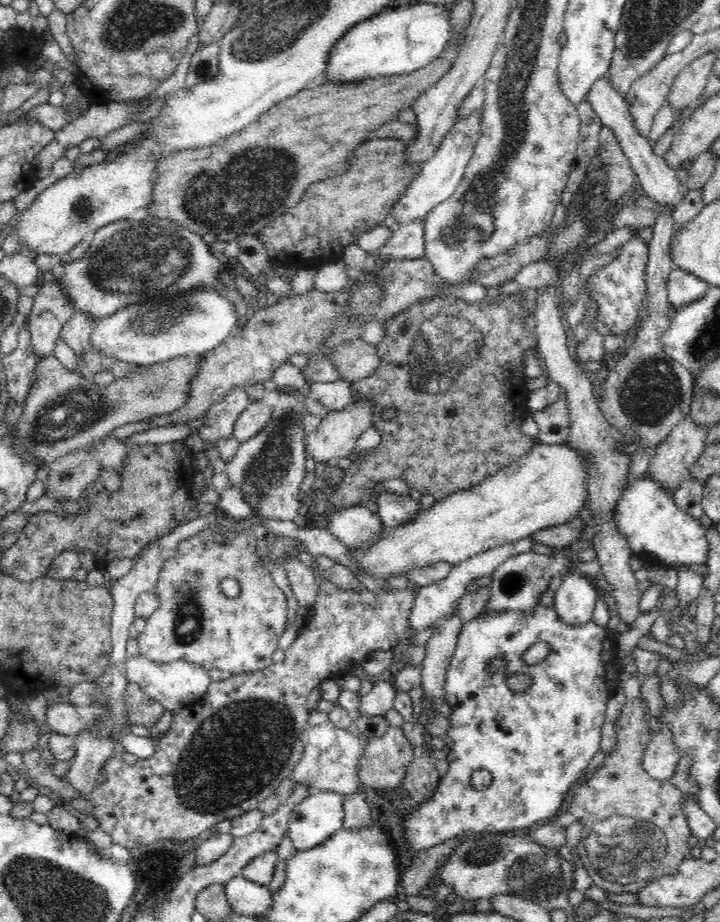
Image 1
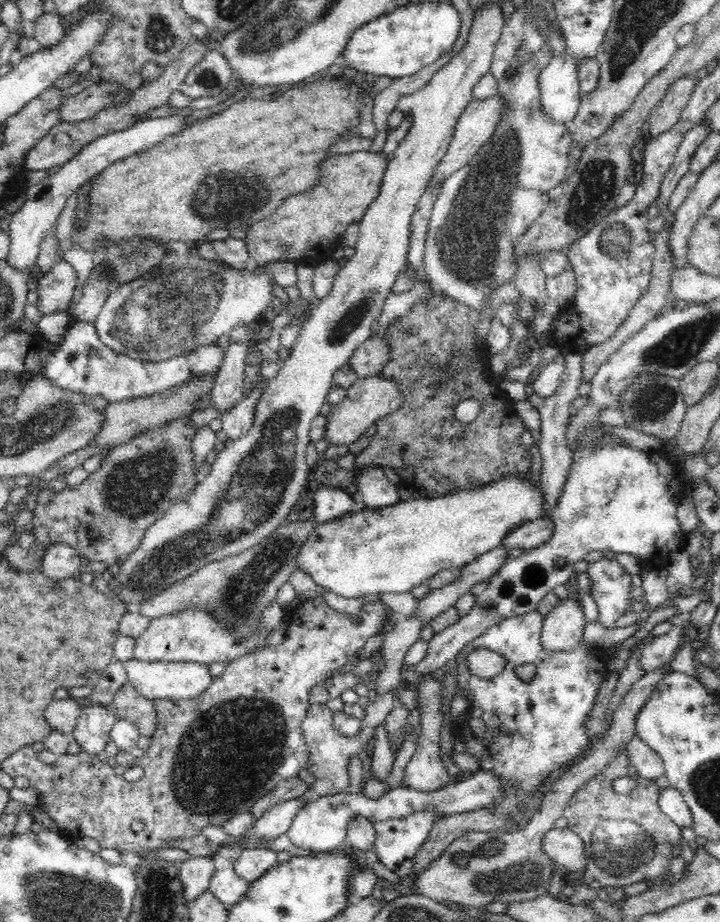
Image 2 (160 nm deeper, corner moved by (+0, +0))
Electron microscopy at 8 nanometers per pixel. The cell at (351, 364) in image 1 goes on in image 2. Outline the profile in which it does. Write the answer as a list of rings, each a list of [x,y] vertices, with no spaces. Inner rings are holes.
[[[373,333],[354,350],[348,364],[359,379],[381,375],[382,368],[391,358],[390,345],[384,338],[385,334]]]

